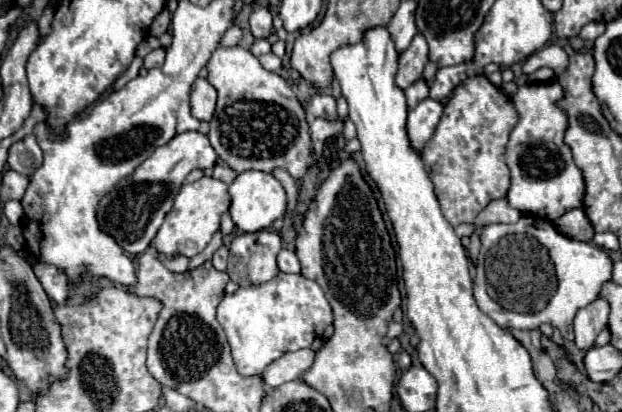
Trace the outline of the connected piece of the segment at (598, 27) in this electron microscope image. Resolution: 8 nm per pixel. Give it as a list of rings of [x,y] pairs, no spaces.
[[[590,22],[580,30],[580,38],[582,40],[596,40],[600,34],[604,34],[606,24],[604,22]]]

